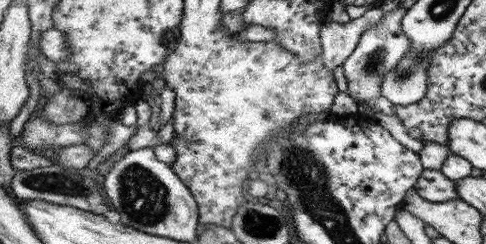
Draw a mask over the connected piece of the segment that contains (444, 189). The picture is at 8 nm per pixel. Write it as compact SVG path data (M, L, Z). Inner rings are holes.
M440 170L423 172L414 188L429 202L443 202L458 197L456 181L447 178Z

